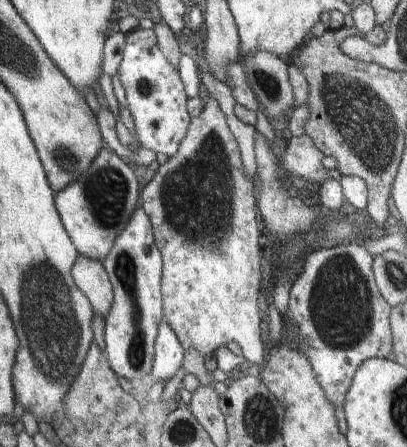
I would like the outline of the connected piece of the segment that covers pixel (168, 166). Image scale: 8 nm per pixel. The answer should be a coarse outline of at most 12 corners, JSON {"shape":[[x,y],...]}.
{"shape":[[209,95],[141,190],[185,351],[265,364],[253,179]]}

